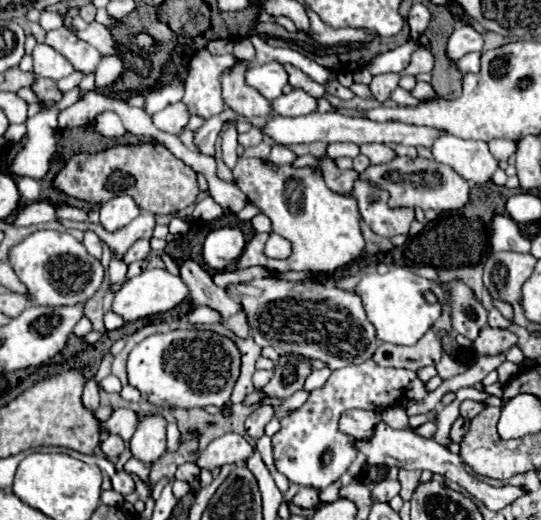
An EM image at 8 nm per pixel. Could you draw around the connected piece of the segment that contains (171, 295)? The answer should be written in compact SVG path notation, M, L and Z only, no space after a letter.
M144 269L140 275L128 279L126 285L116 293L112 311L116 315L120 315L124 321L136 321L140 317L170 311L176 305L180 305L186 297L188 297L188 287L184 285L184 281L178 275L172 275L166 269Z

